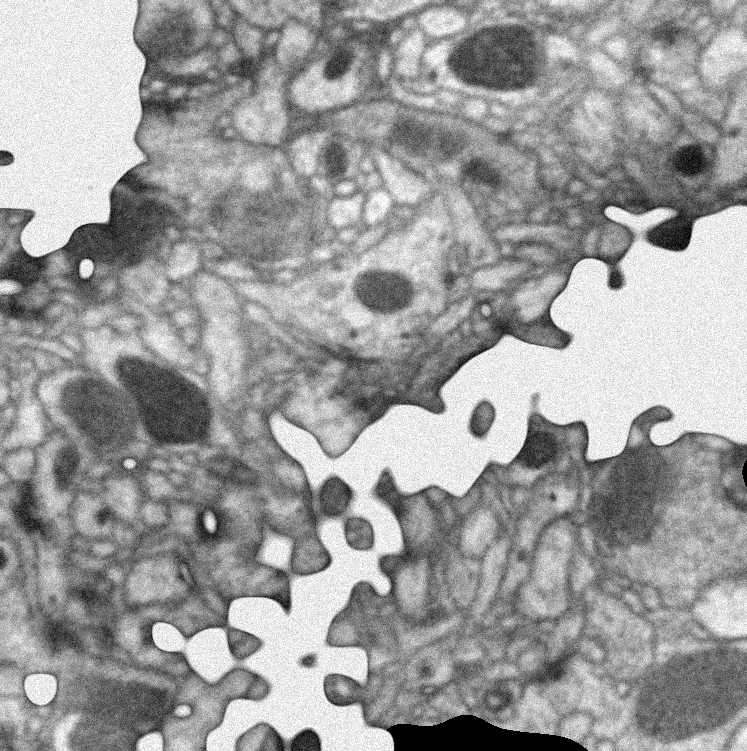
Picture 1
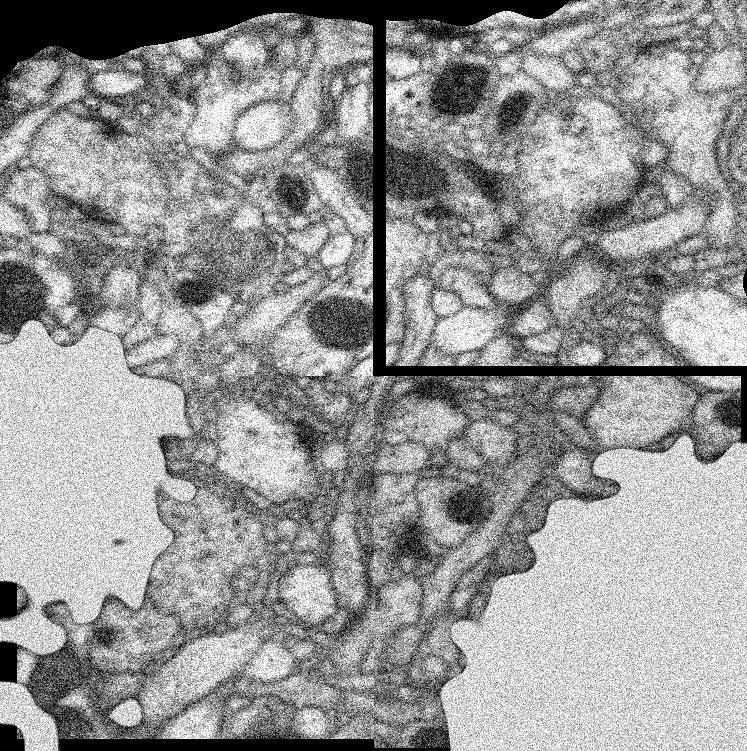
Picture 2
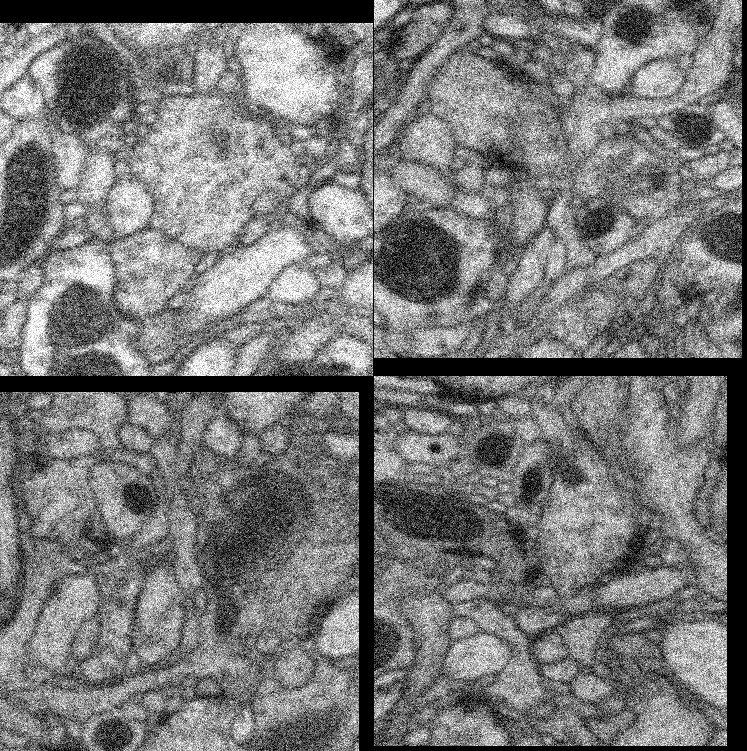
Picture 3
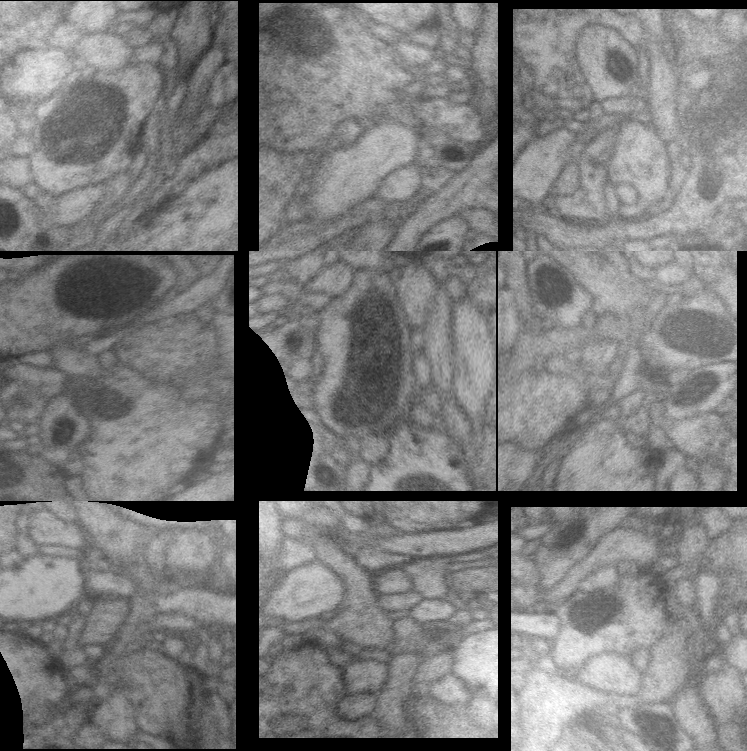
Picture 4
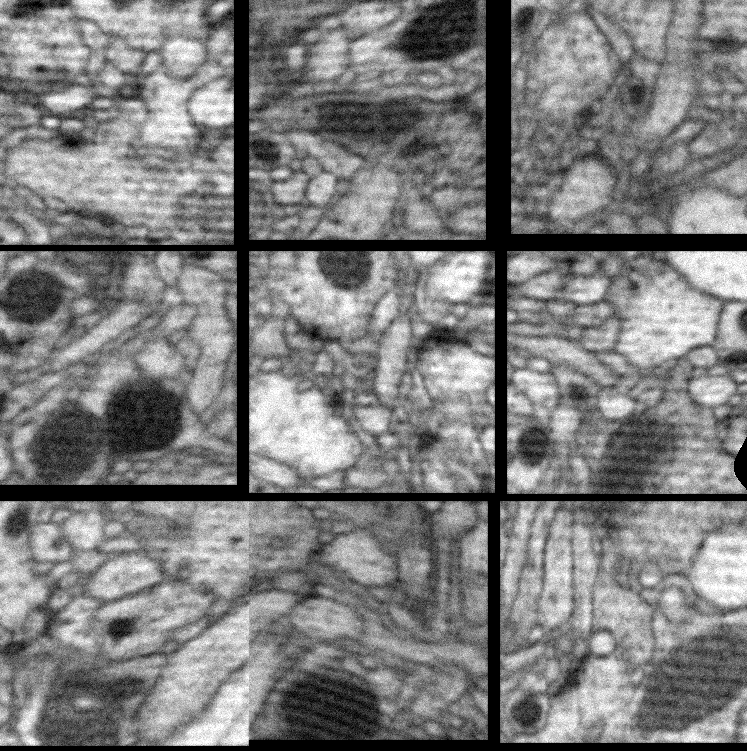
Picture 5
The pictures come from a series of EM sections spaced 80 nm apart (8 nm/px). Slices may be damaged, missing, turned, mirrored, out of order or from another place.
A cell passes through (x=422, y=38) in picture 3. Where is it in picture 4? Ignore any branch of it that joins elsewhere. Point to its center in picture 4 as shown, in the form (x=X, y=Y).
(x=106, y=617)

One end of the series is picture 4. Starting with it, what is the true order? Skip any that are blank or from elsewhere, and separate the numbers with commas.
4, 3, 2, 5, 1

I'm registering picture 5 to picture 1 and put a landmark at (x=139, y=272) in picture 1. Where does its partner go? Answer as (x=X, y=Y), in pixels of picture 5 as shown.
(x=139, y=281)

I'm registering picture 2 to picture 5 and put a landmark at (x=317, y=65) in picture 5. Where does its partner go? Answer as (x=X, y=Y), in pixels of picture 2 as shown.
(x=351, y=109)

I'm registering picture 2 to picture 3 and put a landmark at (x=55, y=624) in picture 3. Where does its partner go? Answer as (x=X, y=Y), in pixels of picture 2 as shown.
(x=375, y=632)

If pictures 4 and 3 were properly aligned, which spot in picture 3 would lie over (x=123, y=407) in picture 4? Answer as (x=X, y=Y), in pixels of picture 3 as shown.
(x=572, y=475)

